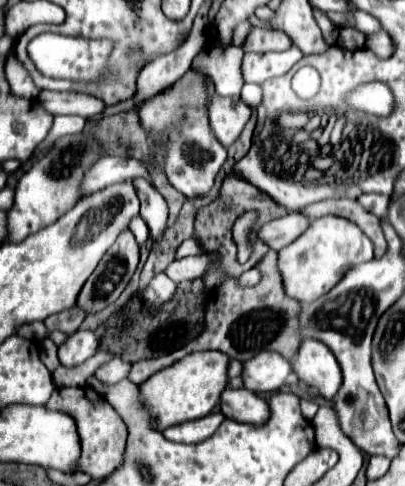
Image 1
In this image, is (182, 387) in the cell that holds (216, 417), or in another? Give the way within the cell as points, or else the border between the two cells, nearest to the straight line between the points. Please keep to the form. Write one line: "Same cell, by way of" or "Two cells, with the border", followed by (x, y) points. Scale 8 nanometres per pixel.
Two cells, with the border (163, 433), (163, 430), (171, 426), (204, 418), (214, 411)

